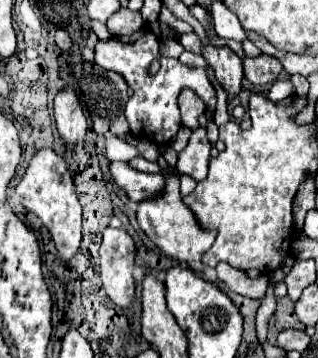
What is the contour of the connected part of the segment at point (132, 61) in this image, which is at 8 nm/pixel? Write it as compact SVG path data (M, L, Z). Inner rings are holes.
M144 26L142 30L130 34L130 36L120 36L120 38L110 38L108 42L98 42L96 44L96 64L102 66L104 70L112 70L120 74L128 88L132 88L132 98L126 104L126 120L130 124L130 130L136 138L146 138L156 144L166 144L172 140L172 136L180 128L180 110L178 110L178 96L182 88L194 90L200 98L204 98L206 106L210 112L214 112L216 106L216 94L214 86L208 80L204 68L188 68L180 64L176 58L164 58L158 54L158 36ZM152 60L160 60L160 70L156 74L150 74L148 68Z

